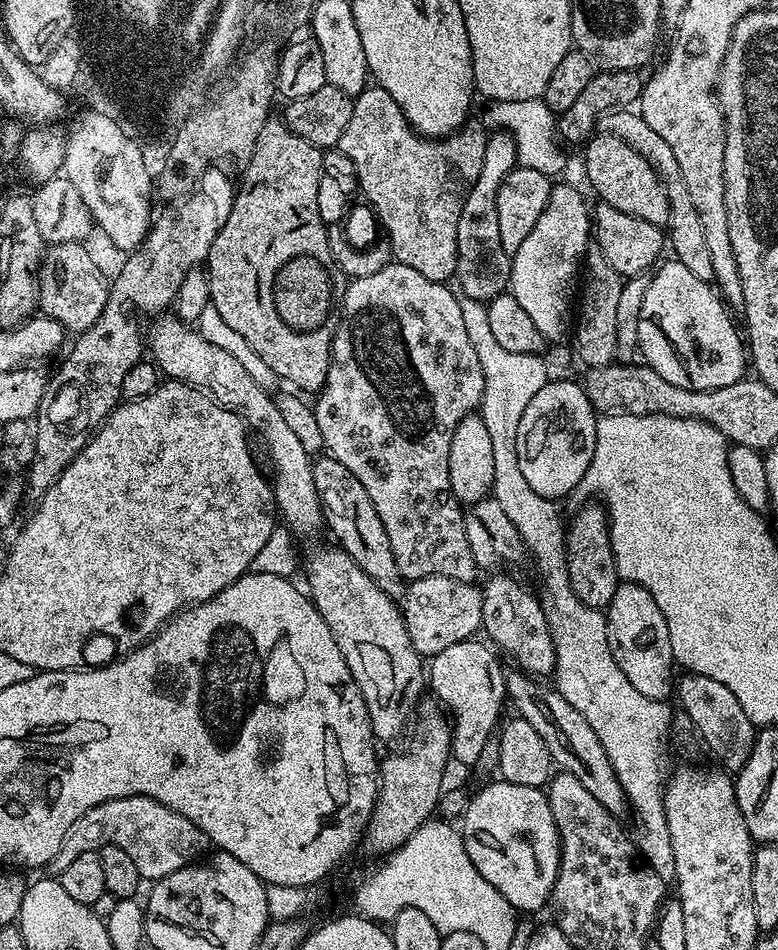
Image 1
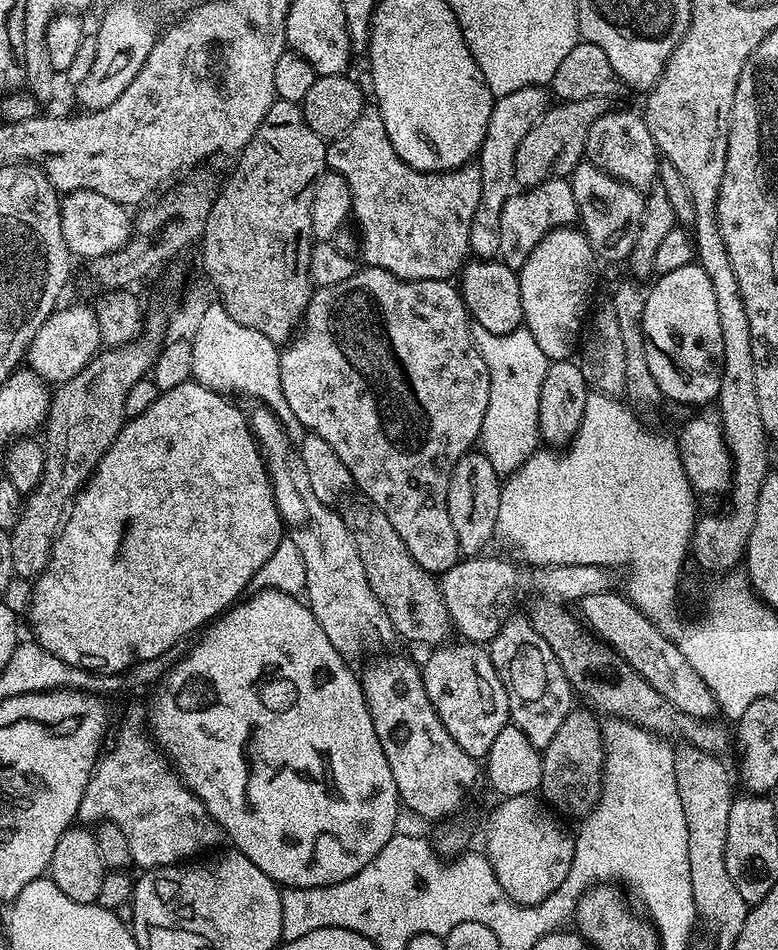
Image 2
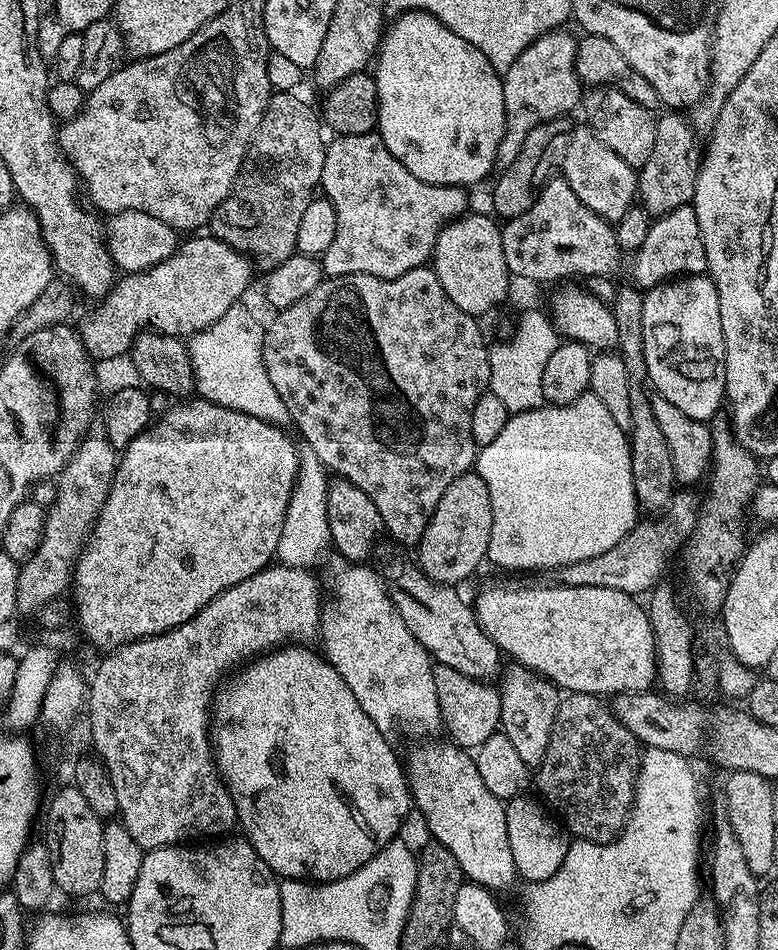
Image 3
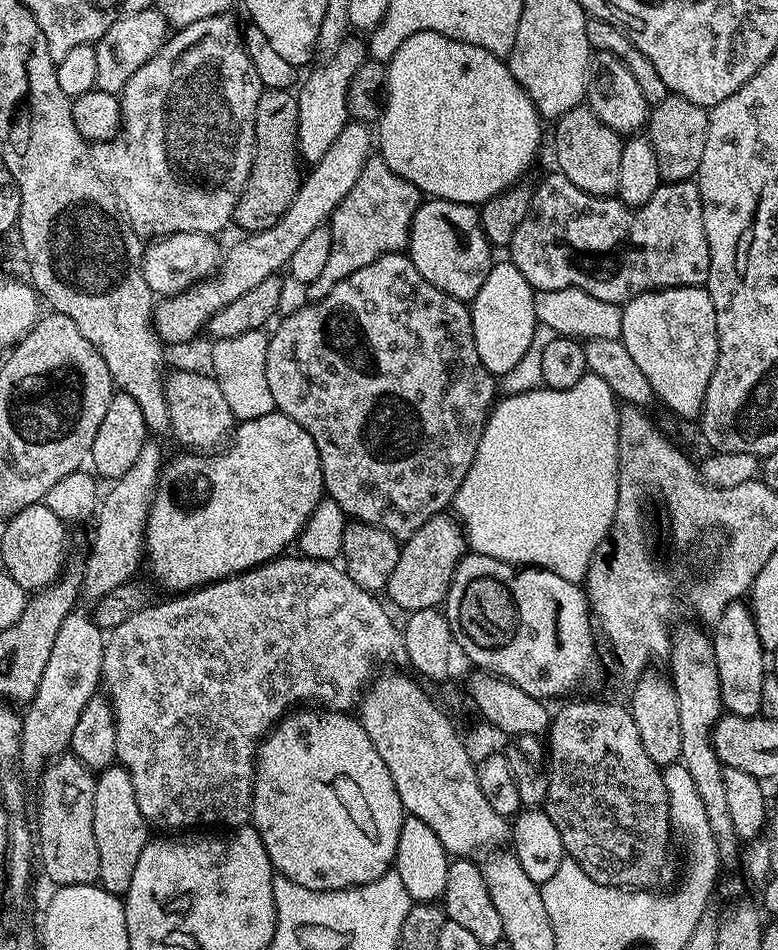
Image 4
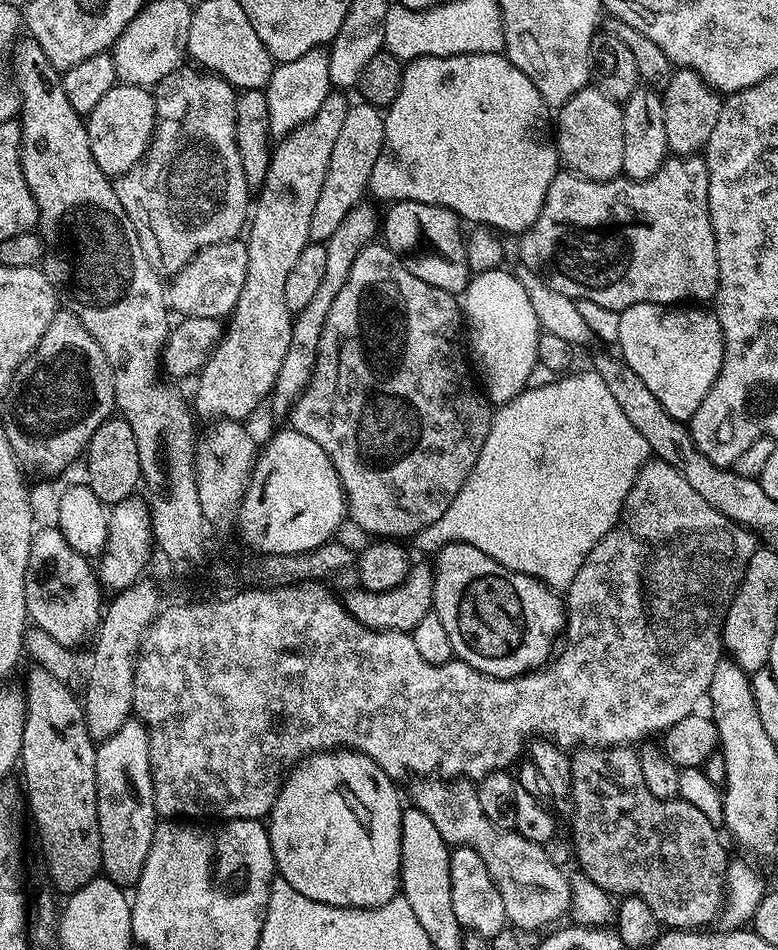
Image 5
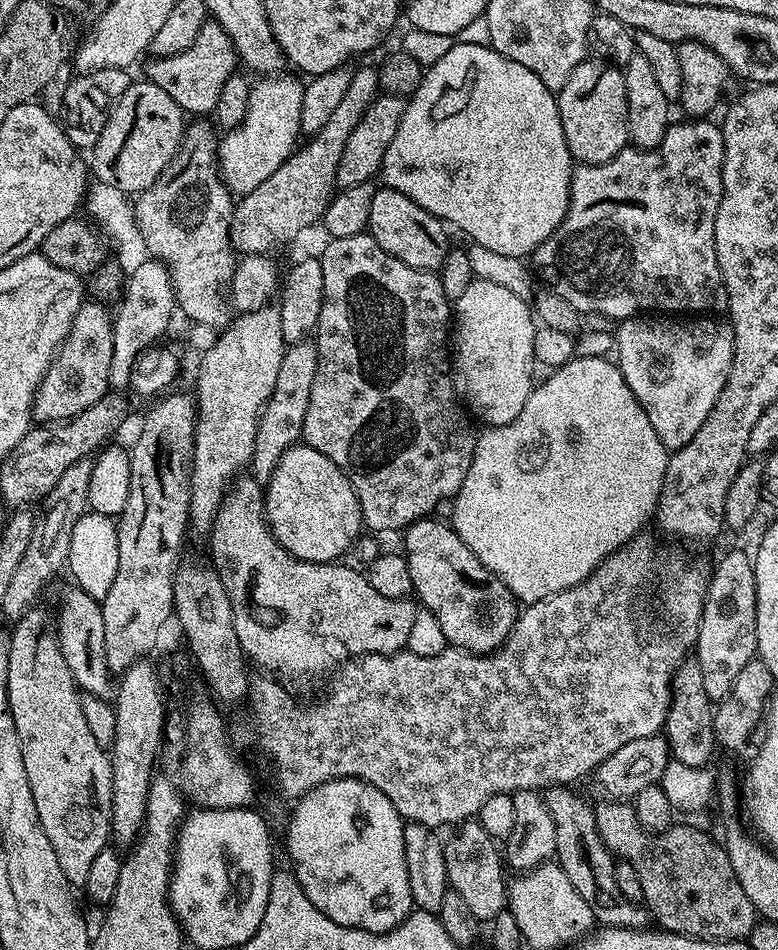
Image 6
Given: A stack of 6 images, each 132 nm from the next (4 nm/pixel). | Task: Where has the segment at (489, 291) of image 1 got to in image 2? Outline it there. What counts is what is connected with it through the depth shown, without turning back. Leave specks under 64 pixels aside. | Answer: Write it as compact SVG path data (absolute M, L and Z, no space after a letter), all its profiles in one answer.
M526 86L522 90L514 90L514 94L495 97L490 122L486 126L486 138L482 138L478 153L482 174L482 198L478 198L478 210L474 210L474 222L470 222L468 247L473 257L482 260L499 257L502 206L506 206L506 202L514 195L516 184L514 154L518 154L518 146L522 138L526 138L530 126L534 126L534 122L538 122L549 107L549 93L540 86Z

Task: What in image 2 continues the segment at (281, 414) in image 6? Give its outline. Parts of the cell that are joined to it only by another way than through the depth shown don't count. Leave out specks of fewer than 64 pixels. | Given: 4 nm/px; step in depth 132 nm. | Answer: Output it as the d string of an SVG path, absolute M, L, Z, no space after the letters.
M368 106L365 107L362 114L358 114L354 126L350 126L350 130L346 130L346 134L342 134L328 144L327 167L331 171L342 174L342 178L346 178L346 186L350 186L352 191L352 216L354 217L354 224L356 220L357 226L360 227L360 252L364 255L363 263L367 267L386 270L390 274L394 274L399 280L446 281L451 281L463 269L470 256L468 247L470 222L474 222L474 210L478 210L478 198L482 198L482 174L480 173L479 163L469 162L463 164L460 168L452 168L449 172L419 172L414 170L409 164L402 162L402 158L398 158L398 154L390 142L390 134L386 134L386 122L382 122L382 114L379 108Z

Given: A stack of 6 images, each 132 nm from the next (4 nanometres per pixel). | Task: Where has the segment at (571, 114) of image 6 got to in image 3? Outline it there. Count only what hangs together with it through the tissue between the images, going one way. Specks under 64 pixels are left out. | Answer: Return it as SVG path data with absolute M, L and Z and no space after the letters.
M584 126L571 133L567 137L568 145L564 148L564 160L562 156L563 180L568 183L570 190L582 198L582 206L590 206L594 214L598 214L603 220L615 222L626 214L638 200L638 172L631 168L610 146L605 146L602 140L595 136L591 127Z

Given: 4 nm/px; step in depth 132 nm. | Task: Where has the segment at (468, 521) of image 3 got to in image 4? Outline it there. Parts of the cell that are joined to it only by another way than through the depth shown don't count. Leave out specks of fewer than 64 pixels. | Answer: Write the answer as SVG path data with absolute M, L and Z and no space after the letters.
M448 514L430 518L430 522L418 526L418 530L414 530L414 534L401 543L398 566L394 566L394 574L390 574L386 596L389 596L404 614L427 608L439 609L448 597L454 570L464 555L466 541L460 521Z

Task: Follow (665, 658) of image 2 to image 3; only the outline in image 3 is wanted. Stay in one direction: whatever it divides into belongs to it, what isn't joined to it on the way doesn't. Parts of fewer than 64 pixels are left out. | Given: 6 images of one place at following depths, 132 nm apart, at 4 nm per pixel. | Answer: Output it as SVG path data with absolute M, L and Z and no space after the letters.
M492 584L484 588L474 599L474 611L478 626L500 648L505 657L508 656L519 667L529 668L544 676L548 681L565 693L585 692L591 696L604 698L615 697L619 693L640 692L647 693L657 683L656 679L656 643L654 642L654 630L648 621L648 614L643 603L639 604L637 597L631 592L622 590L606 590L606 586L578 586L577 588L565 588L556 584L532 584L529 588L511 588L508 584Z

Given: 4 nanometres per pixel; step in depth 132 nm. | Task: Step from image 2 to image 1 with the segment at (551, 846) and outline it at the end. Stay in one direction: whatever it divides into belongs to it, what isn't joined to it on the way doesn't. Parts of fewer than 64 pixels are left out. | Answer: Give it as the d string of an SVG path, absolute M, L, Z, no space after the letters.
M499 778L485 784L488 785L473 800L471 797L464 809L462 835L466 854L470 854L470 862L478 866L478 874L482 874L482 878L486 878L486 882L490 882L490 886L494 886L513 908L521 913L536 912L551 901L552 887L560 869L560 835L547 791L534 786L518 786Z

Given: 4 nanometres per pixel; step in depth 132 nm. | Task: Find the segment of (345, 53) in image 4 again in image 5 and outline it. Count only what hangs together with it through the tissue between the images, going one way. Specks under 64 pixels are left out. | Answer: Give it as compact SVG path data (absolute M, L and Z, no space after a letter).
M332 90L328 93L326 102L322 102L322 106L318 106L318 114L314 114L314 118L310 118L302 126L298 126L287 136L279 141L280 144L271 149L268 169L266 170L266 178L264 183L260 185L254 196L254 203L250 208L250 223L246 228L246 243L248 246L248 265L246 266L246 282L242 286L242 294L238 294L238 302L234 306L231 316L227 317L224 335L216 343L216 349L208 355L208 360L204 367L200 369L195 377L196 383L196 404L194 400L194 412L197 417L205 416L208 422L217 420L236 420L239 422L247 421L247 416L259 406L260 403L269 399L274 382L278 378L278 370L282 367L282 358L286 358L286 350L290 347L290 334L292 333L292 322L294 314L286 306L286 278L290 278L290 270L294 270L294 262L298 262L298 254L302 254L302 250L310 242L308 235L310 234L310 218L314 218L314 205L318 202L318 194L322 194L322 182L326 182L326 166L330 166L330 153L334 150L334 141L338 138L338 133L342 130L342 126L346 119L350 107L350 100L347 100L345 93L340 90Z

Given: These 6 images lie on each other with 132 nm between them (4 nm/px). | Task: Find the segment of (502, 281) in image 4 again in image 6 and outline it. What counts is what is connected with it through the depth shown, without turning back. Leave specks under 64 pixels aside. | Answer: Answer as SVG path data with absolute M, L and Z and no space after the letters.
M473 278L462 298L455 300L452 387L465 409L477 421L481 420L481 425L506 426L522 414L522 406L526 406L526 398L534 387L532 368L537 331L529 301L510 294L506 286Z

